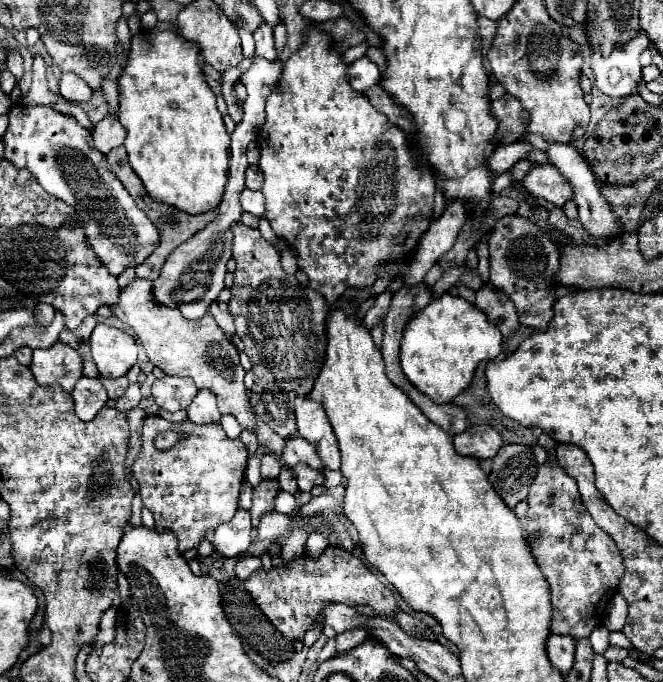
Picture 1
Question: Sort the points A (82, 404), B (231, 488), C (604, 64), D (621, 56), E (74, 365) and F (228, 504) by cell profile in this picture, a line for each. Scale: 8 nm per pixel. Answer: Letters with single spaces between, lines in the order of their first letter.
A
B F
C D
E

